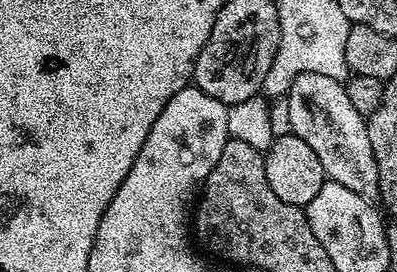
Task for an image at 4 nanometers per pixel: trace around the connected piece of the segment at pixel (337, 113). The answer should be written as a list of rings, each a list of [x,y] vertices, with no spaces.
[[[305,71],[293,79],[284,102],[291,134],[300,137],[315,150],[327,178],[375,202],[379,195],[379,169],[368,138],[365,116],[352,105],[345,84],[322,73]]]

